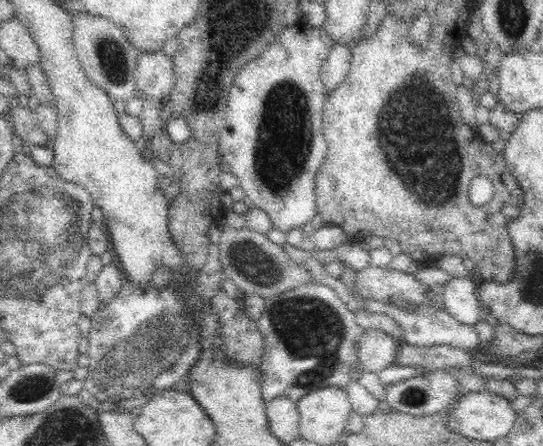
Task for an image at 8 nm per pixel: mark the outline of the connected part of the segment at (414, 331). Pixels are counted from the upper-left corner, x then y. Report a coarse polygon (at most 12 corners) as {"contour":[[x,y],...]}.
{"contour":[[339,258],[338,279],[366,311],[390,316],[401,342],[481,350],[476,328],[432,305],[406,310],[357,293],[356,271]]}

